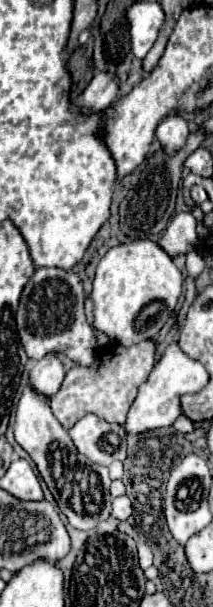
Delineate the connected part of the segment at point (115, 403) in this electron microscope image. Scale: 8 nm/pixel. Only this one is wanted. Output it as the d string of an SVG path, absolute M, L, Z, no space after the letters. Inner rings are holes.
M142 341L132 347L112 347L106 353L100 353L100 359L94 367L78 367L74 365L60 387L60 391L50 401L54 417L60 421L64 429L70 429L78 419L88 413L98 415L108 423L122 425L126 421L126 413L136 399L138 387L148 379L150 371L156 365L156 345L154 341Z

